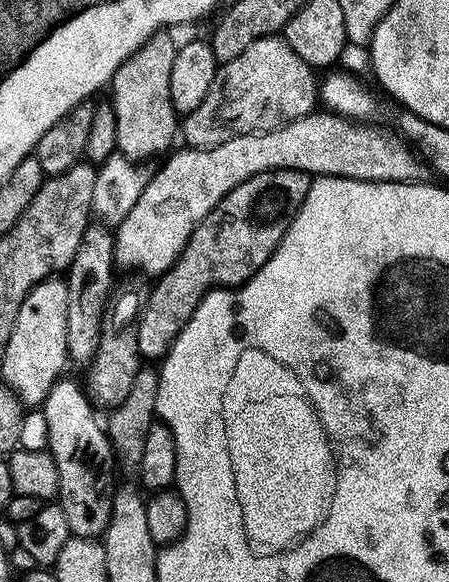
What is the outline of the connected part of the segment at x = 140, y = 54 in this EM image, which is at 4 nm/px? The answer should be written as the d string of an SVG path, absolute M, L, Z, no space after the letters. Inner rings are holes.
M168 31L156 32L143 42L125 62L115 70L111 81L113 88L113 113L117 152L129 160L149 162L152 156L170 151L169 143L179 132L179 113L170 100L171 66L175 62L178 45Z

